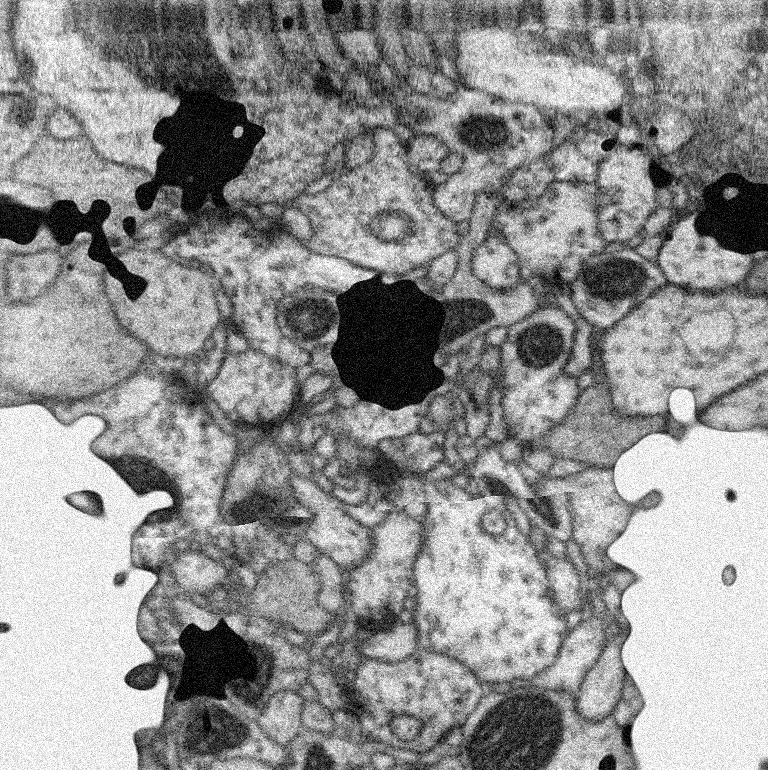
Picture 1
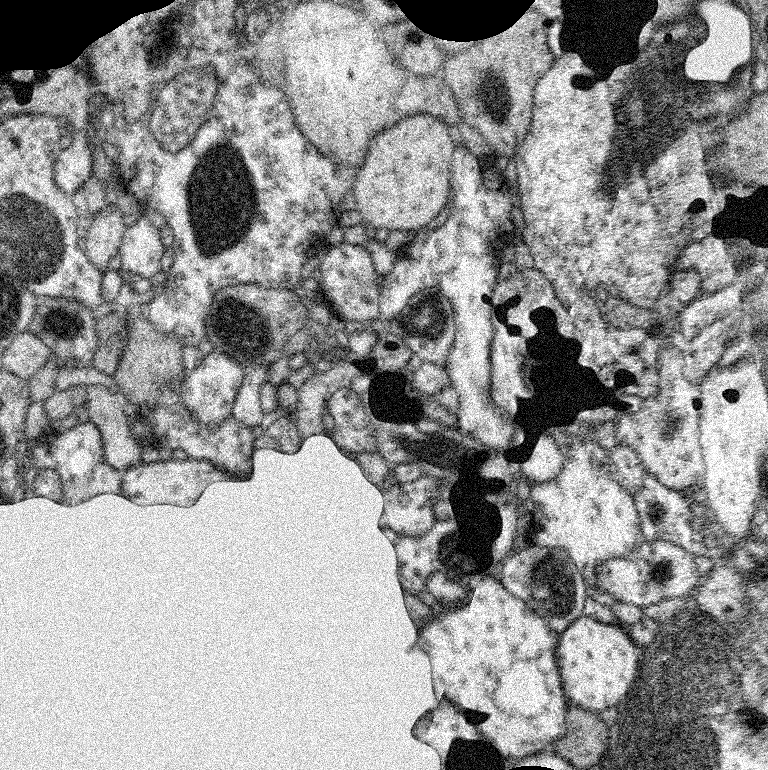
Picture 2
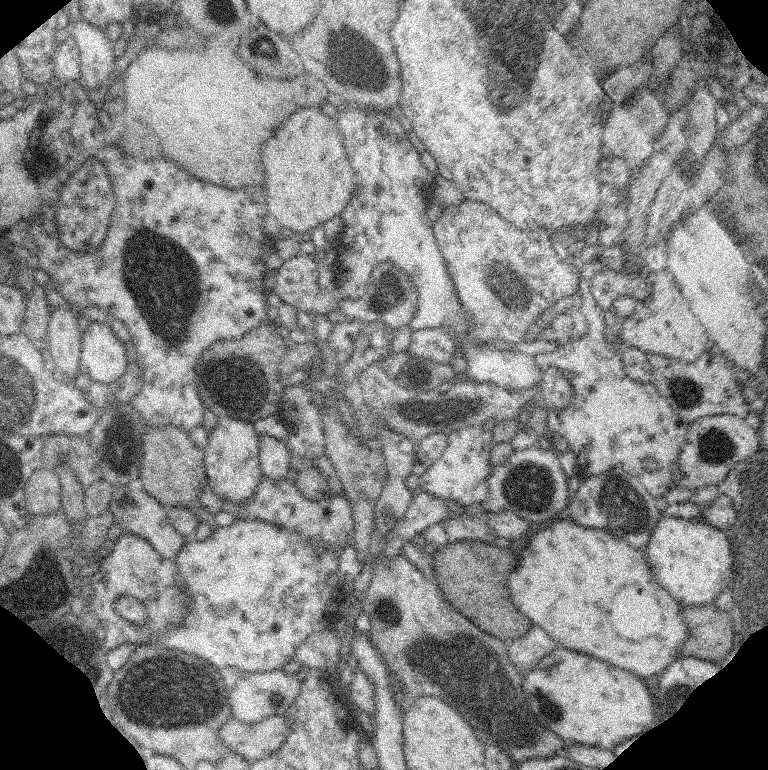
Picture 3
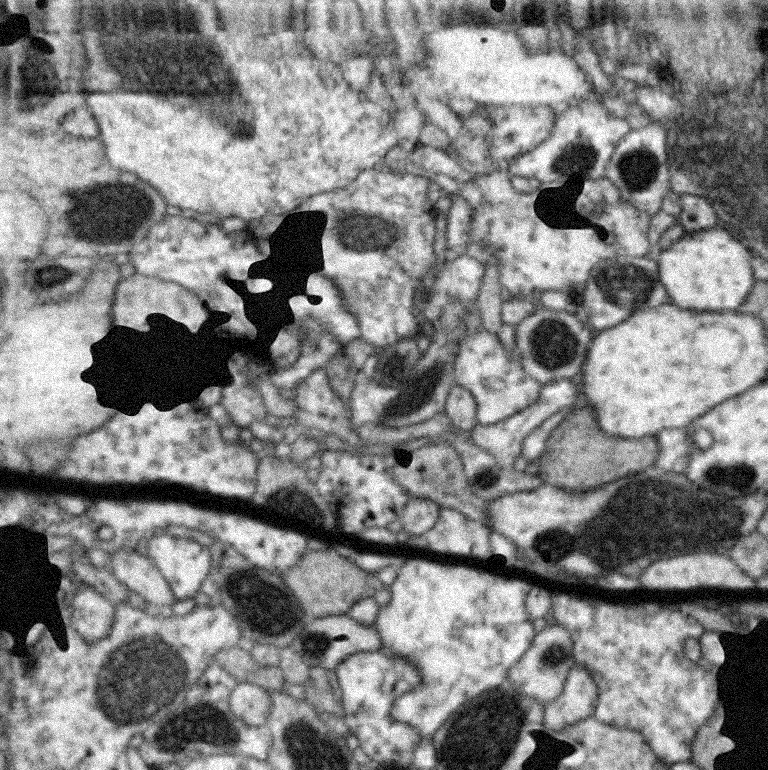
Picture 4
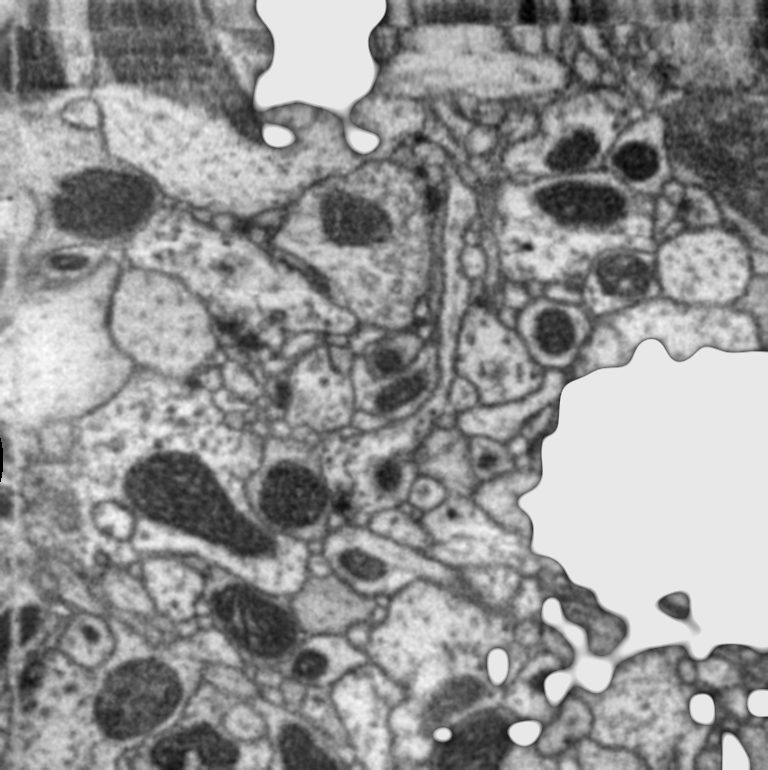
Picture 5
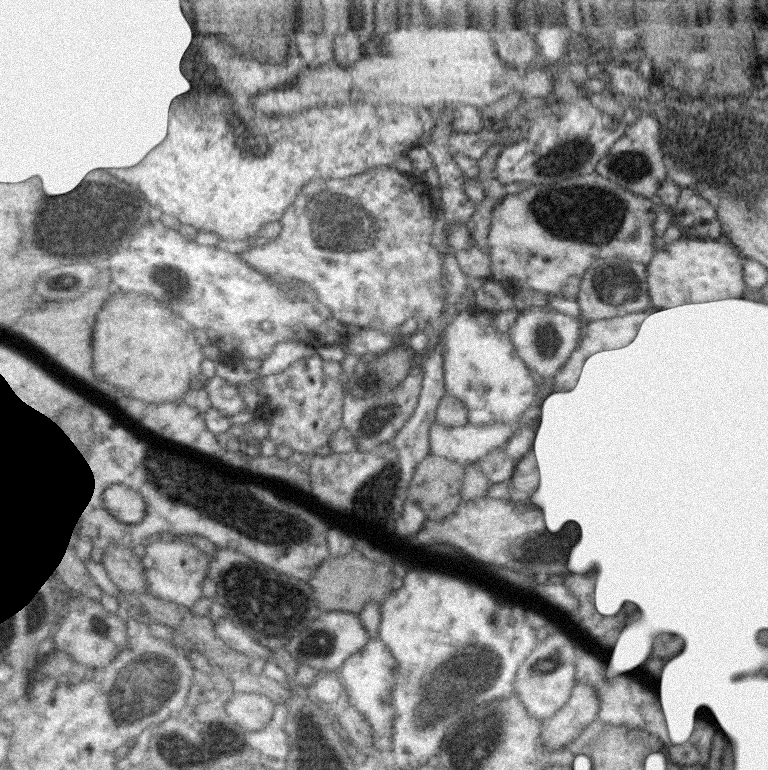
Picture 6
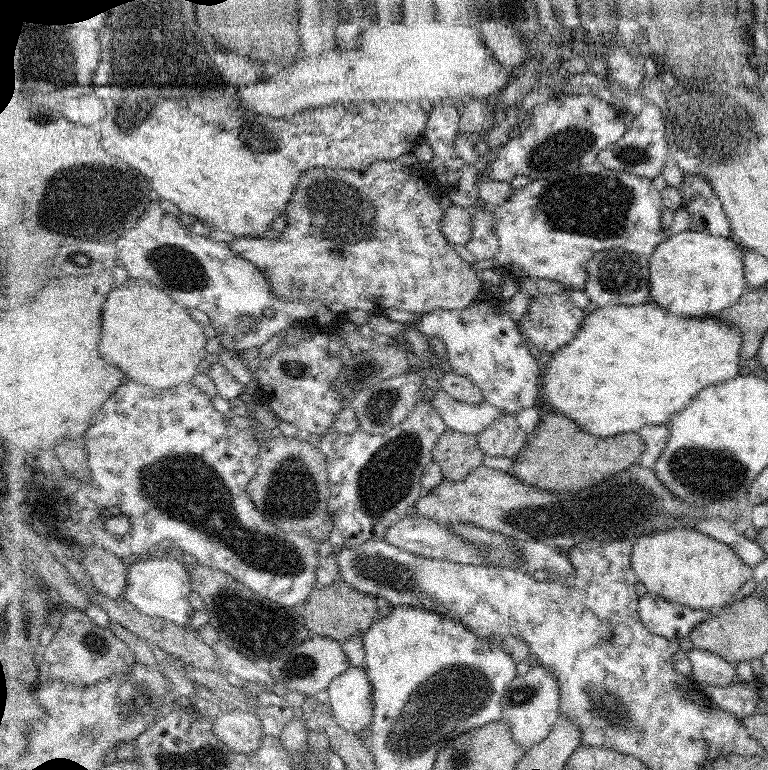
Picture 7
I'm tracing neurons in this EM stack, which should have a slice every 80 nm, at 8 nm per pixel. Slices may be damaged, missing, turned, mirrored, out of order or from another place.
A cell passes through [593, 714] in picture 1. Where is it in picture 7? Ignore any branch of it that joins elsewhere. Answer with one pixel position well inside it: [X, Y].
[546, 761]

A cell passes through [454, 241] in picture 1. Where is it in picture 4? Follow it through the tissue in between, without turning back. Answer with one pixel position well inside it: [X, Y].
[376, 240]

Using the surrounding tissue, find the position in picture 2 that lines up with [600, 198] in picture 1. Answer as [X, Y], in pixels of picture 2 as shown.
[627, 553]

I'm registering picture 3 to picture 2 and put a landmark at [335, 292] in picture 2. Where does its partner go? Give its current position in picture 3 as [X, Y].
[299, 308]

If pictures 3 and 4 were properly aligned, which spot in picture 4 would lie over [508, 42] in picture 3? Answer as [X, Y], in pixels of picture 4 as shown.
[195, 78]

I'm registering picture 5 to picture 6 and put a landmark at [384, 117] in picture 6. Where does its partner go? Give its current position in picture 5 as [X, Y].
[388, 111]

